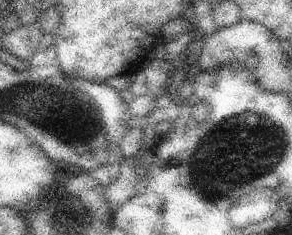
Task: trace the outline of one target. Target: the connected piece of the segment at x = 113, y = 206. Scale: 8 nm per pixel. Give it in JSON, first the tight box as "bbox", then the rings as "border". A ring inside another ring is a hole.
{"bbox":[106,160,140,218],"border":[[[132,160],[130,162],[122,162],[120,164],[120,174],[118,178],[108,186],[106,190],[106,198],[108,198],[108,204],[110,204],[110,212],[112,212],[112,218],[114,214],[120,210],[120,206],[128,200],[132,200],[138,192],[136,192],[136,184],[140,182],[140,178],[134,174],[134,164]]]}

